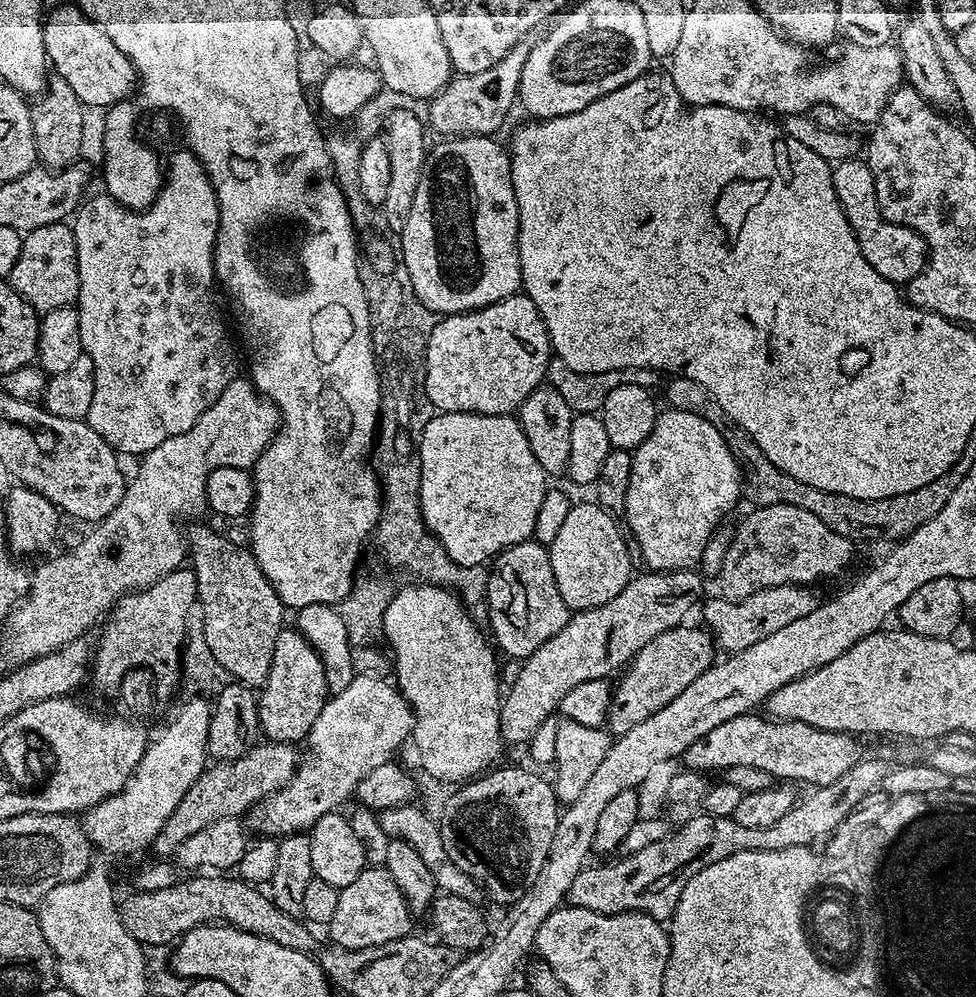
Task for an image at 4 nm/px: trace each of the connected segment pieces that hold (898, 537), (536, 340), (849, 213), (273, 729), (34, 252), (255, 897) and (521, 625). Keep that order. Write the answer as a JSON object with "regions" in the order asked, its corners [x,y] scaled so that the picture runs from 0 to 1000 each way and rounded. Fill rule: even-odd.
{"regions":[[[[727,401],[725,407],[713,410],[711,415],[721,417],[723,423],[727,423],[727,427],[732,427],[740,435],[744,447],[748,447],[748,455],[758,469],[760,497],[763,503],[767,502],[767,507],[777,510],[797,508],[798,506],[822,508],[822,512],[830,512],[830,516],[842,520],[842,524],[846,524],[846,528],[850,528],[850,532],[863,536],[874,544],[880,544],[880,542],[921,544],[939,531],[939,510],[933,506],[933,501],[930,497],[918,497],[912,503],[876,502],[863,495],[831,489],[826,487],[826,483],[818,483],[818,479],[809,479],[809,475],[797,471],[797,467],[793,467],[793,463],[789,463],[789,459],[785,459],[785,455],[781,455],[781,451],[777,451],[777,447],[770,442],[770,437],[764,435],[764,431],[760,431],[750,424],[744,411],[740,411],[740,407],[736,407],[736,403]]],[[[530,295],[485,313],[469,313],[448,320],[436,350],[436,383],[433,396],[448,414],[485,413],[495,417],[528,414],[548,389],[558,384],[561,364],[568,361],[566,344],[551,307],[544,299]]],[[[884,159],[860,161],[852,170],[852,182],[855,195],[859,195],[859,203],[867,215],[867,223],[871,223],[875,239],[879,239],[883,259],[887,259],[887,263],[891,263],[891,267],[895,267],[895,271],[900,271],[900,275],[912,284],[929,286],[931,281],[947,270],[951,260],[951,248],[948,247],[947,240],[936,231],[912,223],[903,215],[895,191],[895,179]]],[[[293,628],[285,636],[285,644],[281,644],[281,660],[277,660],[277,676],[270,689],[265,691],[264,701],[267,735],[276,743],[297,747],[316,739],[326,716],[330,716],[330,708],[338,701],[334,672],[330,672],[322,648],[318,648],[302,629]]],[[[73,224],[39,227],[39,231],[27,234],[23,255],[18,257],[18,263],[14,263],[14,271],[10,271],[6,280],[14,292],[23,295],[31,307],[35,307],[38,315],[77,306],[82,300],[82,280],[80,247],[76,243]]],[[[201,877],[193,883],[188,883],[170,893],[158,893],[157,895],[136,894],[135,899],[122,904],[123,924],[129,933],[144,949],[152,947],[173,947],[179,948],[184,940],[195,933],[206,931],[209,927],[233,927],[236,931],[243,931],[249,935],[255,935],[261,939],[267,939],[274,943],[285,945],[285,949],[293,949],[297,953],[319,956],[324,943],[320,940],[321,932],[308,920],[298,919],[280,905],[278,898],[274,894],[267,893],[263,888],[255,887],[253,883],[239,881],[234,877]]],[[[542,540],[507,559],[500,576],[499,610],[503,641],[515,657],[517,654],[520,658],[536,660],[547,656],[555,644],[564,644],[580,628],[584,612],[576,604],[576,596],[572,596],[572,584],[568,584],[558,547]]]]}

